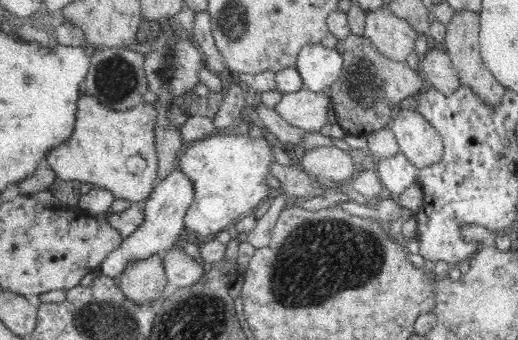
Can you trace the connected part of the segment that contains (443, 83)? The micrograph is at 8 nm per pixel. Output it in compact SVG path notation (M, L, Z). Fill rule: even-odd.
M443 47L429 48L420 57L418 67L430 86L438 89L445 96L451 95L461 85L452 59Z

